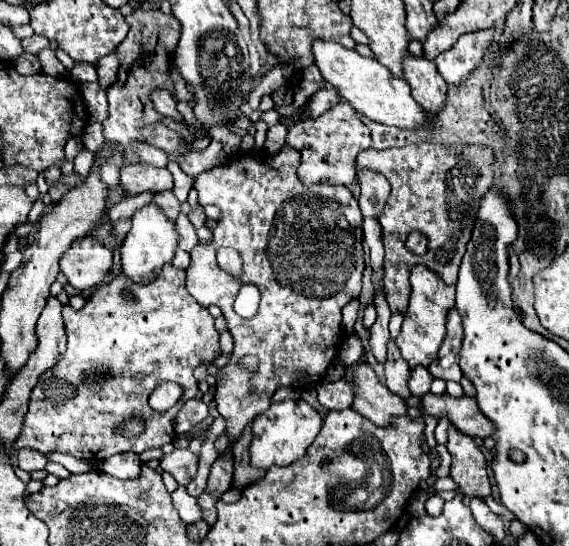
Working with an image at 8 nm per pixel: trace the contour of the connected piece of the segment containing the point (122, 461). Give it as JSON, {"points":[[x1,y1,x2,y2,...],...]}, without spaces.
{"points":[[123,453,111,459,105,459,101,465,101,471,119,479,131,479,131,477,139,477,141,461,139,461,139,455,135,453]]}

